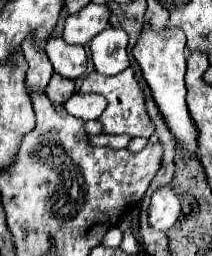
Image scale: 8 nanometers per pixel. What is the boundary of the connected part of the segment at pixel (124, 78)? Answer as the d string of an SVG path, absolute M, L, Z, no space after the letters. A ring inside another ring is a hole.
M128 67L122 73L112 75L112 77L106 77L106 75L92 71L90 75L86 75L86 79L80 87L80 95L90 95L90 93L98 93L98 95L106 97L106 101L108 101L108 107L98 117L104 135L128 135L132 139L134 137L146 137L148 139L154 133L154 127L152 127L152 123L146 115L146 109L144 109L144 95L142 95L138 81L134 79L132 67Z

